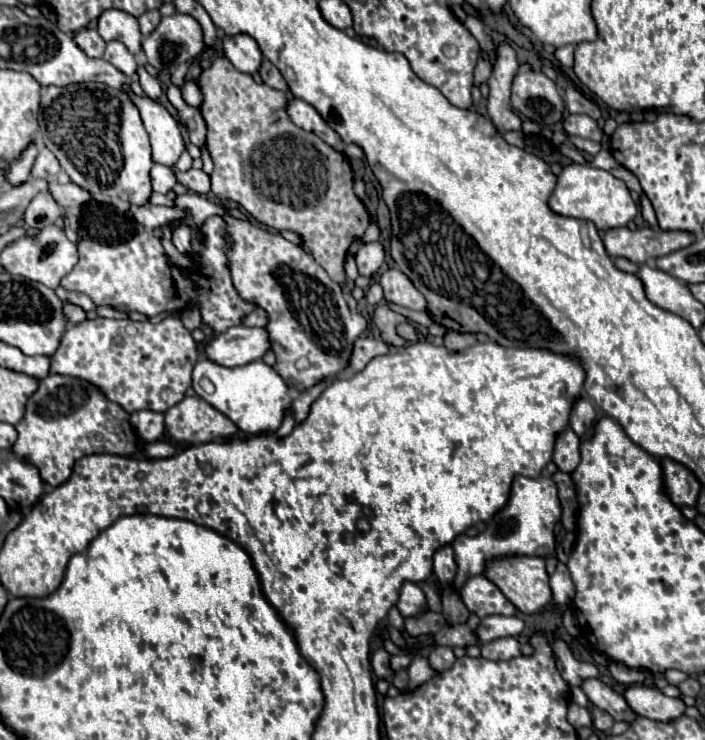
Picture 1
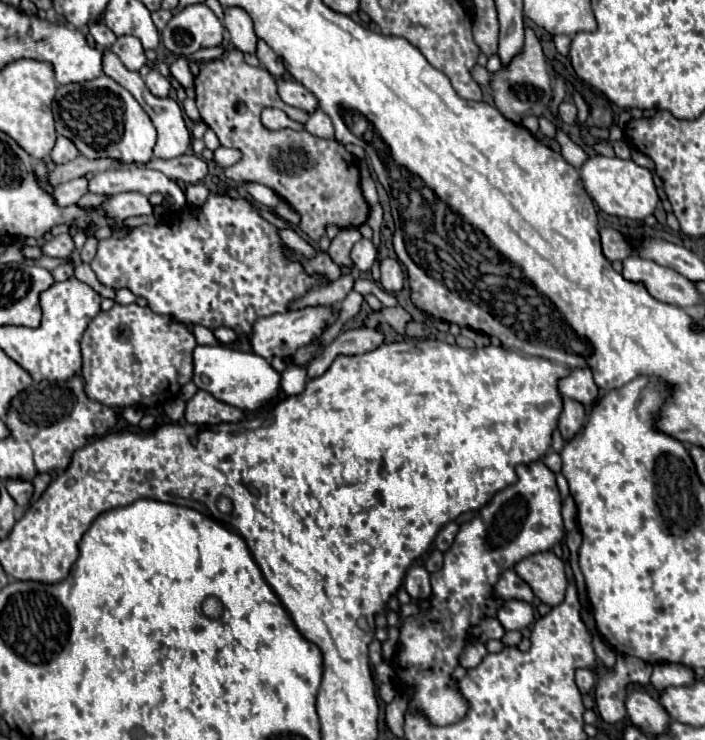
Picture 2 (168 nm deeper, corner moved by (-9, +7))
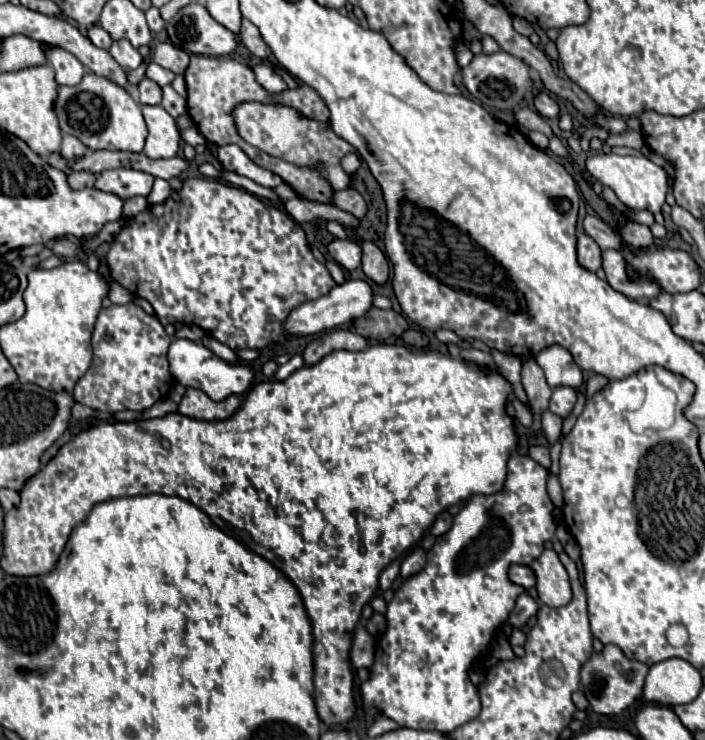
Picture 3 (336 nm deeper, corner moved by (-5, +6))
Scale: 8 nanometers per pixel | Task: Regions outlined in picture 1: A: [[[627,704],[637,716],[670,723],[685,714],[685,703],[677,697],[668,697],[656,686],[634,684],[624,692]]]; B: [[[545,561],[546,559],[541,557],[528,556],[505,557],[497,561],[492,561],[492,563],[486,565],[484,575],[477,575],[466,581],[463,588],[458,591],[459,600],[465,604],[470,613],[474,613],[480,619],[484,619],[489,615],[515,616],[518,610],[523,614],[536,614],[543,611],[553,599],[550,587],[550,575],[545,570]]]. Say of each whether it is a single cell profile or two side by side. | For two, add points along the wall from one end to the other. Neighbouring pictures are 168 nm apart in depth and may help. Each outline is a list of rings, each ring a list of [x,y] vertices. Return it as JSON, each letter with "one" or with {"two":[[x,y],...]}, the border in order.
{"A":"one","B":{"two":[[483,576],[486,576],[517,610]]}}

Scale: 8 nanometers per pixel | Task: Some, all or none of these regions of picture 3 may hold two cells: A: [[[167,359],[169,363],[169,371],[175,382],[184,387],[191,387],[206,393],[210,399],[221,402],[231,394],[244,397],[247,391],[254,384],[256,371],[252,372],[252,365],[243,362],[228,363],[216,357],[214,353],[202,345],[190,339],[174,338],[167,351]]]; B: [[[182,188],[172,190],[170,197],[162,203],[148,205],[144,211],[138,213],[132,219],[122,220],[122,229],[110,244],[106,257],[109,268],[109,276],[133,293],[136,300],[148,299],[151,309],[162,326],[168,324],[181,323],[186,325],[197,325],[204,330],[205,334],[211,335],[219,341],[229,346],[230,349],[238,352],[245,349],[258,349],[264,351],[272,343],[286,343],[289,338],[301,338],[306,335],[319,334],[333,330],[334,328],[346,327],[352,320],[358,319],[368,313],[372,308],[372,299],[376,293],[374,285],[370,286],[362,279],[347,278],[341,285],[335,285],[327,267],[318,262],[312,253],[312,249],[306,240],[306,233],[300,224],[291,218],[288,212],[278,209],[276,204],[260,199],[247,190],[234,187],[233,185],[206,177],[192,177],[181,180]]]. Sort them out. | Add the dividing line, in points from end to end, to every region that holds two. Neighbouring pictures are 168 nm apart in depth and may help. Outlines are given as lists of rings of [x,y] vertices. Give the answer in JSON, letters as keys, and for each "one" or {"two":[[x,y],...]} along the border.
{"A":"one","B":{"two":[[335,286],[316,298],[302,302],[289,314],[282,326],[282,330],[289,337]]}}

